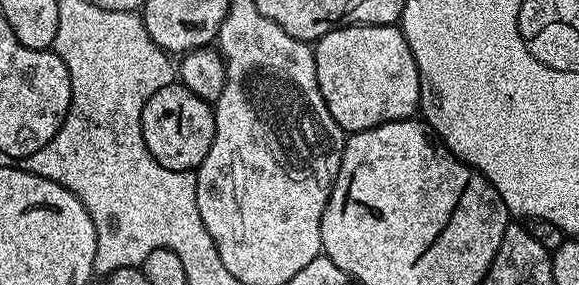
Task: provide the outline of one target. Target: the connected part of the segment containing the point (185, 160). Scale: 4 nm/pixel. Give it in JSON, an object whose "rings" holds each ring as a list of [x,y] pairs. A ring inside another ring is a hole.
{"rings":[[[182,82],[170,83],[165,89],[157,89],[141,113],[141,133],[149,153],[165,169],[195,171],[205,161],[209,145],[215,140],[215,113],[212,104],[197,93],[184,87]]]}

